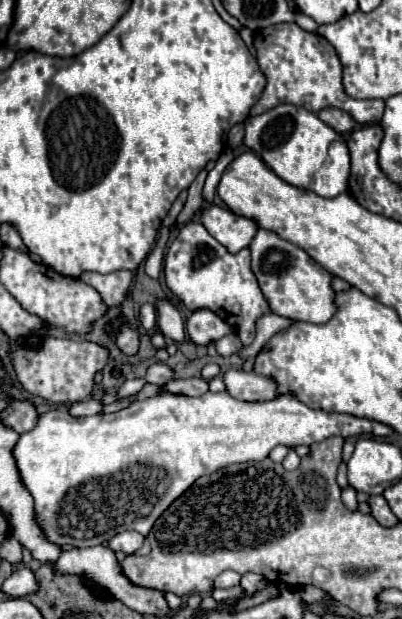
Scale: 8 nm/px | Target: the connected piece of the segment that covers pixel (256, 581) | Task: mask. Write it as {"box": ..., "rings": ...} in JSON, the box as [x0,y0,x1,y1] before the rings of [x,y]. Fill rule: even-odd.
{"box":[240,573,266,595],"rings":[[[244,573],[240,585],[246,589],[248,595],[252,595],[254,591],[258,591],[266,585],[266,579],[262,579],[262,575],[258,575],[258,573]]]}

